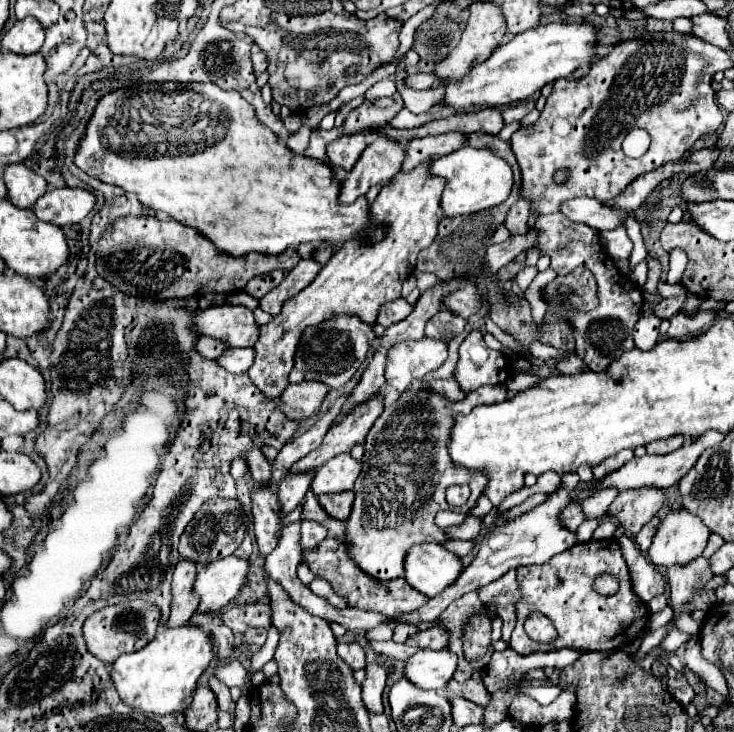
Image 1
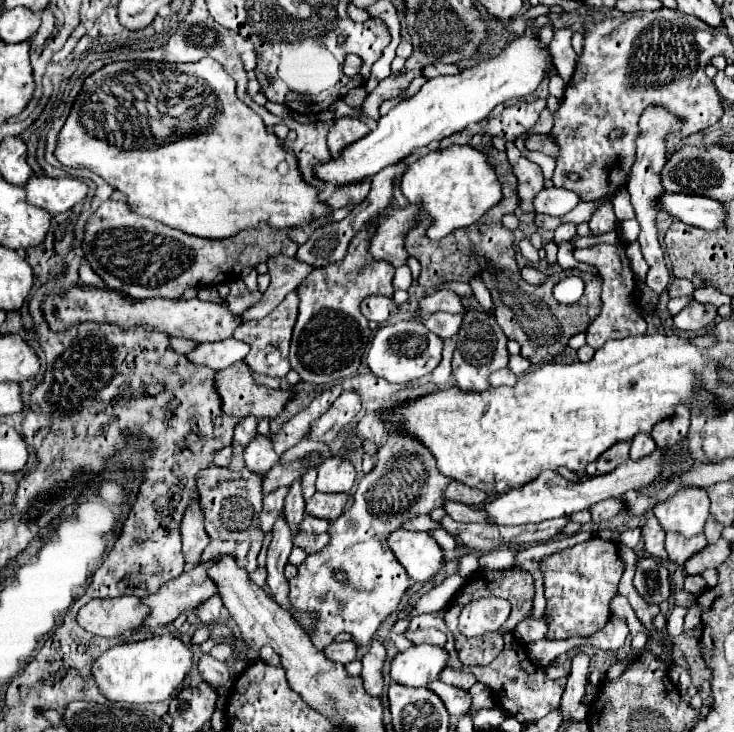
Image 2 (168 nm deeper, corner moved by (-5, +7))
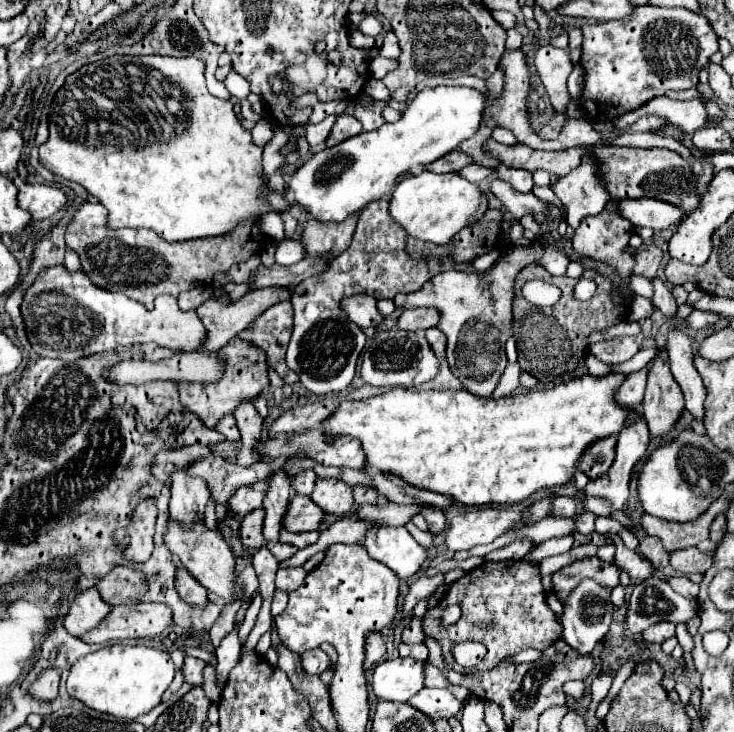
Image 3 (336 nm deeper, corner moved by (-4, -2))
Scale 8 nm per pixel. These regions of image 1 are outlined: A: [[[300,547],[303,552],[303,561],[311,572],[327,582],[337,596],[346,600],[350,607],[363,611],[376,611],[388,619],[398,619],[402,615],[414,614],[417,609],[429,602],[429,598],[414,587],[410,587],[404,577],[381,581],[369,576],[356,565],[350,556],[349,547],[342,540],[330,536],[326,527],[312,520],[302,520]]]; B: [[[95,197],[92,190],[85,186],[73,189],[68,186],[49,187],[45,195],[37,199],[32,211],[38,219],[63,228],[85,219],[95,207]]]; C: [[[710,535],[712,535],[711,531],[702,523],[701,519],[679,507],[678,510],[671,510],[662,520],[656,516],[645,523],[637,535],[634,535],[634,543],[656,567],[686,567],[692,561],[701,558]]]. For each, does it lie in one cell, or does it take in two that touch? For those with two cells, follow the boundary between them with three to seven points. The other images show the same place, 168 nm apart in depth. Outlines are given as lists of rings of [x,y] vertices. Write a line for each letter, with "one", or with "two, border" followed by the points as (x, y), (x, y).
A: two, border (329, 536), (311, 551), (303, 553)
B: one
C: two, border (662, 520), (655, 531), (654, 538), (645, 551), (646, 553)

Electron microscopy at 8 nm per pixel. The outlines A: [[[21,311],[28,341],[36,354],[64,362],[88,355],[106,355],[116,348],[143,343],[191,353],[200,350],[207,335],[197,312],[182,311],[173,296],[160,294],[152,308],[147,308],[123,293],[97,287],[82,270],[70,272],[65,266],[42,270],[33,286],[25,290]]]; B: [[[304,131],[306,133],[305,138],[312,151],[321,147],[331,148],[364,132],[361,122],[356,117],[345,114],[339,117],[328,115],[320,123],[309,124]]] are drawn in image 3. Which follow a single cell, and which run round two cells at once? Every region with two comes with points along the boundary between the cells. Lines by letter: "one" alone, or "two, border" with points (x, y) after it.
A: one
B: two, border (338, 117), (329, 131), (323, 144), (324, 146)

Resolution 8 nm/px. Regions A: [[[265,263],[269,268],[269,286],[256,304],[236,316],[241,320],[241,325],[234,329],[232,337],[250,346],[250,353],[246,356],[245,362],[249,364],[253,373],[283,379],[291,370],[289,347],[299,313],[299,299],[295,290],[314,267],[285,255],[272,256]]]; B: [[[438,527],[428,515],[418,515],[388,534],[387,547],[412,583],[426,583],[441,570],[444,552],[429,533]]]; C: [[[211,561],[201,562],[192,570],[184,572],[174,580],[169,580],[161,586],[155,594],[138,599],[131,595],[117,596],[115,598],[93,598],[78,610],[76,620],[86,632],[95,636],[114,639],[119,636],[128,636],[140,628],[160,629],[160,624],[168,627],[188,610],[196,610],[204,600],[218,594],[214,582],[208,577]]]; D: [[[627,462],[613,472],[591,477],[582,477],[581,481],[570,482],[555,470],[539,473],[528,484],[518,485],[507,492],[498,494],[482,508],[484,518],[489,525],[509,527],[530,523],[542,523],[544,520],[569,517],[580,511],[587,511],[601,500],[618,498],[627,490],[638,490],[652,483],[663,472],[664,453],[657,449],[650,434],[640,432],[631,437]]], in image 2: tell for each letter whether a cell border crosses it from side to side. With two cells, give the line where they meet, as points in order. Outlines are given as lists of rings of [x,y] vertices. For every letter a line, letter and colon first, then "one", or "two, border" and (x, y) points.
A: two, border (295, 291), (290, 291), (266, 315), (241, 323)
B: two, border (402, 527), (415, 530), (428, 532)
C: two, border (140, 599), (139, 601), (148, 610), (140, 623), (141, 627)
D: two, border (657, 449), (650, 455), (640, 458), (635, 462), (629, 458), (627, 459)

